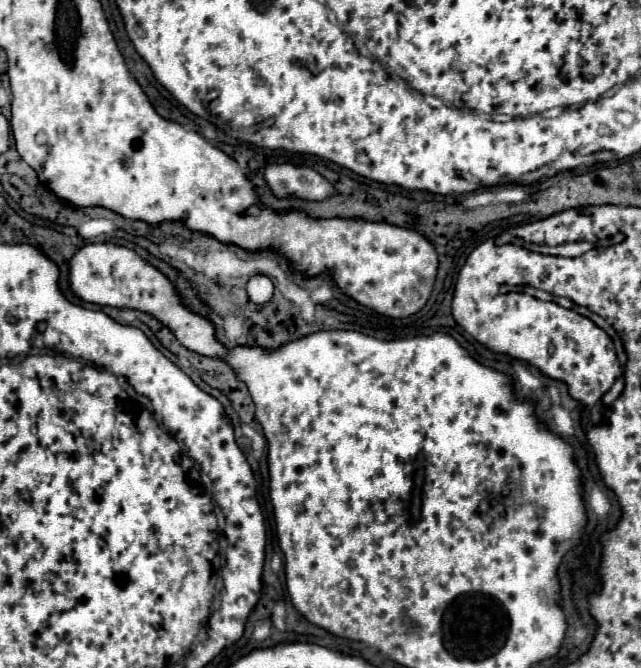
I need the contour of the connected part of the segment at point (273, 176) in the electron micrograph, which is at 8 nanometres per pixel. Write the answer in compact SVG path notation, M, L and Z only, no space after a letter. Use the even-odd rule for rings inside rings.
M289 163L267 165L265 181L275 197L299 197L307 201L325 201L335 195L335 187L309 167L295 167Z

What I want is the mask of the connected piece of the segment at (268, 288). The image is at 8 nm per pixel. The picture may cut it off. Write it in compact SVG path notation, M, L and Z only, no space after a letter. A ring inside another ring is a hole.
M267 275L251 277L247 283L247 295L249 295L249 301L253 301L255 305L269 303L273 297L273 281Z

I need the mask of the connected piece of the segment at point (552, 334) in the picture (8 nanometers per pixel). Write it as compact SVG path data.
M471 253L459 271L453 297L455 321L479 343L493 351L529 361L553 379L565 381L569 395L587 407L599 405L601 397L621 377L621 365L611 337L591 319L555 302L544 302L523 292L475 297L475 253Z

